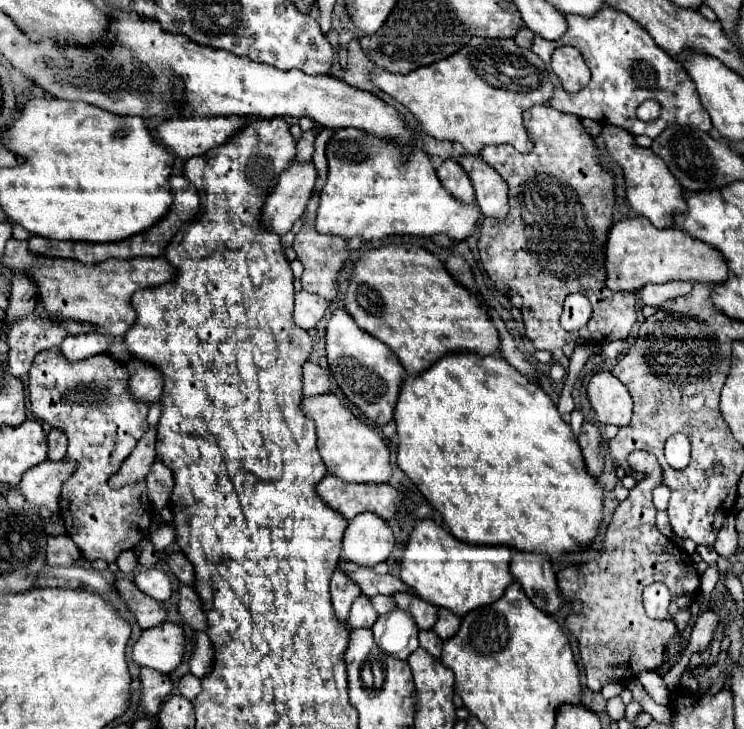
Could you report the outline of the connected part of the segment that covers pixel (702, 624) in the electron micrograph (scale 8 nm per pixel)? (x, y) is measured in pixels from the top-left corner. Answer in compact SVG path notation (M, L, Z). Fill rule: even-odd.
M709 610L709 612L703 612L691 632L691 640L689 640L689 646L687 646L687 652L689 654L695 654L695 652L703 652L711 638L713 638L713 632L715 628L719 626L719 610Z

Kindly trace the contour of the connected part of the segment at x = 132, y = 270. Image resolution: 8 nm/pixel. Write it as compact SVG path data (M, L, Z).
M9 238L5 246L5 254L1 264L11 272L25 270L25 274L33 274L37 278L37 286L41 290L41 302L45 312L51 316L63 316L71 320L91 322L99 330L111 336L123 336L137 318L137 312L131 306L131 296L137 290L147 290L155 286L163 286L175 278L175 268L165 258L131 258L131 260L105 260L93 266L73 260L53 260L33 256L27 250L27 240Z

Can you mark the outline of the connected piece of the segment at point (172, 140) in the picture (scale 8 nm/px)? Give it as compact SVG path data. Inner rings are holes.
M213 116L213 118L169 118L165 120L157 136L179 158L201 156L207 150L225 144L233 134L243 130L251 118L239 116Z

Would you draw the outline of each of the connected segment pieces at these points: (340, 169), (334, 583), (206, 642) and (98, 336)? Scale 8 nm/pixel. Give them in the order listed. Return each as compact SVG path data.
M339 128L327 144L329 176L321 192L315 228L319 234L377 242L393 234L447 234L463 242L481 222L479 206L455 200L437 178L431 158L417 146L399 148L393 140L357 128Z
M337 568L331 578L331 598L333 598L335 614L341 622L347 620L349 608L359 594L361 594L361 588L341 568Z
M197 632L197 634L195 634L193 654L191 654L191 660L189 660L191 674L197 676L199 680L205 678L205 676L211 672L213 654L215 654L215 650L213 650L213 644L211 644L209 636L203 634L203 632Z
M87 332L87 334L75 334L67 336L61 342L61 350L65 358L69 360L83 360L93 354L103 354L109 350L109 338L101 332Z

